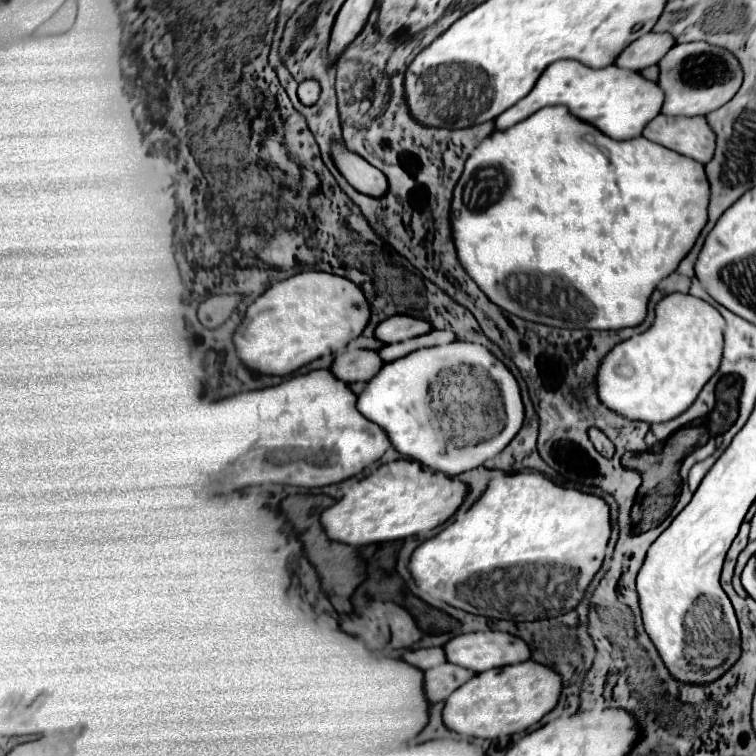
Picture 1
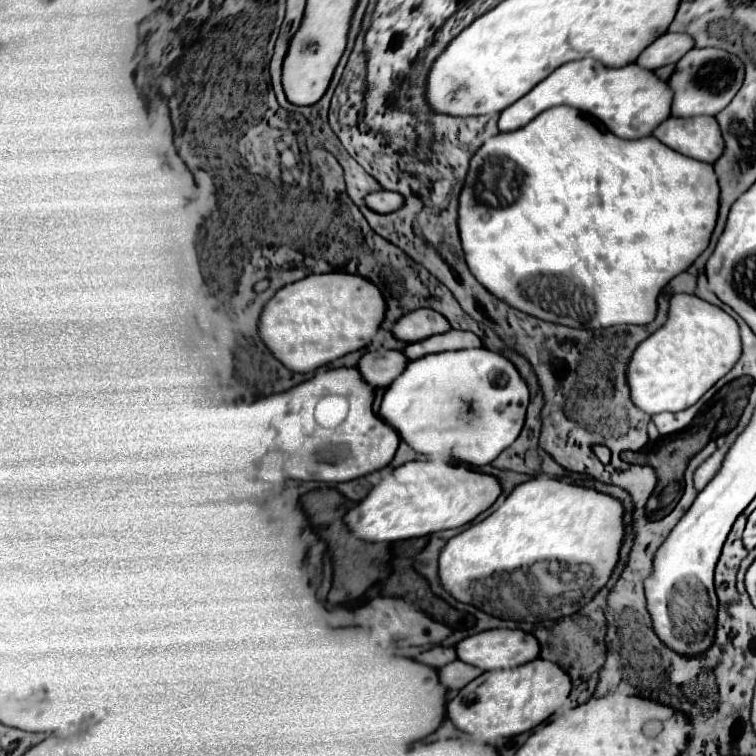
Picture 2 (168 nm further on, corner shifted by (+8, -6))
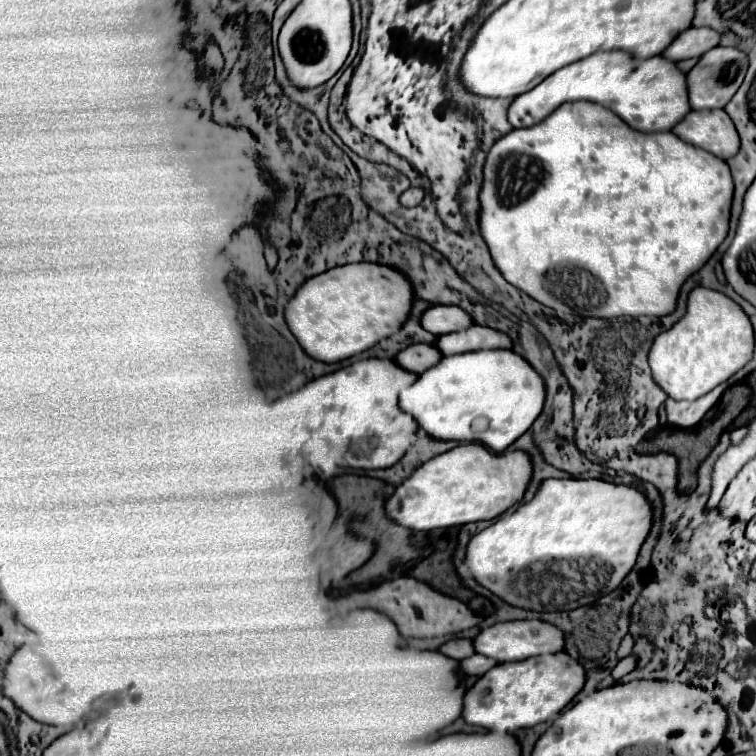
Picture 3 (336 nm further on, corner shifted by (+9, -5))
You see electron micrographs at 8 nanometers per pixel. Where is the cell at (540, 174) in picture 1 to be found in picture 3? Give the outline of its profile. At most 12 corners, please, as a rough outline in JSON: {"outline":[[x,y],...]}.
{"outline":[[565,102],[493,144],[481,234],[575,316],[665,316],[733,178]]}

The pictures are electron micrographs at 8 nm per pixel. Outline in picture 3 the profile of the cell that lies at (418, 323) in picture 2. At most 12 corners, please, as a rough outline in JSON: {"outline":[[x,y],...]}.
{"outline":[[431,306],[423,314],[425,330],[441,336],[473,326],[457,306]]}

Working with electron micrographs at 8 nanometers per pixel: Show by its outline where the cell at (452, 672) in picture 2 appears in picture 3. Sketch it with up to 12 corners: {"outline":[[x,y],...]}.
{"outline":[[473,654],[461,662],[469,676],[483,676],[497,662]]}

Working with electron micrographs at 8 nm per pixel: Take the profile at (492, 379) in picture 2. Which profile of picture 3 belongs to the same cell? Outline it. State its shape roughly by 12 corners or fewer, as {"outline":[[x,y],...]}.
{"outline":[[513,350],[445,356],[399,406],[437,440],[505,452],[545,404]]}

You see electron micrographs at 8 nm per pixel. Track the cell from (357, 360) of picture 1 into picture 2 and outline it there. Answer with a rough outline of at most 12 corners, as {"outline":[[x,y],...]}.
{"outline":[[370,351],[356,365],[362,379],[386,387],[406,367],[400,351]]}

